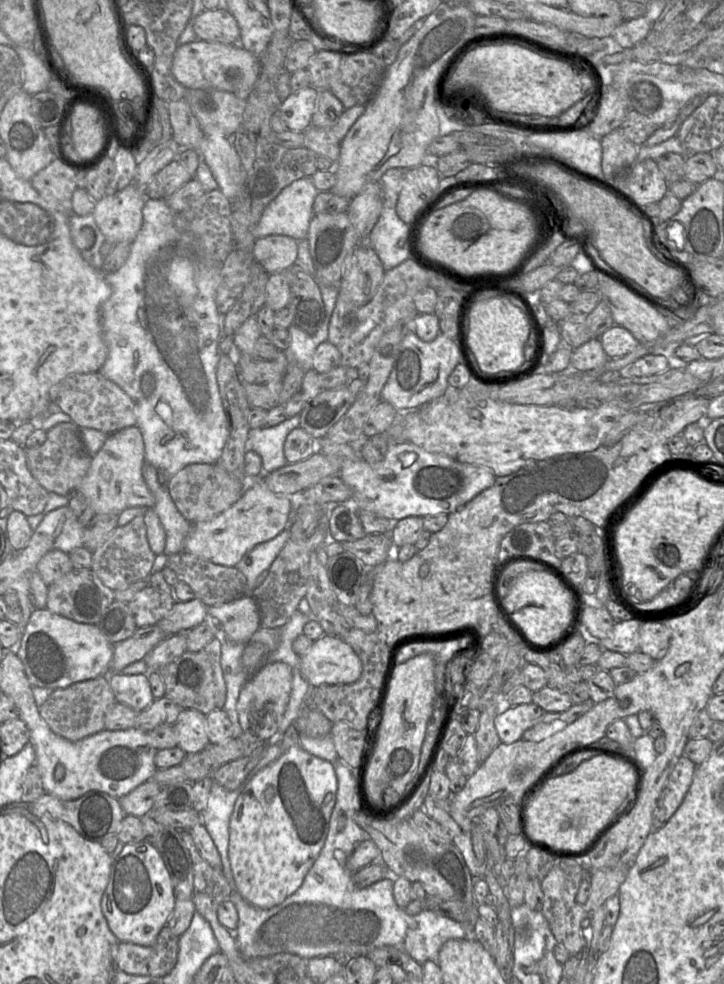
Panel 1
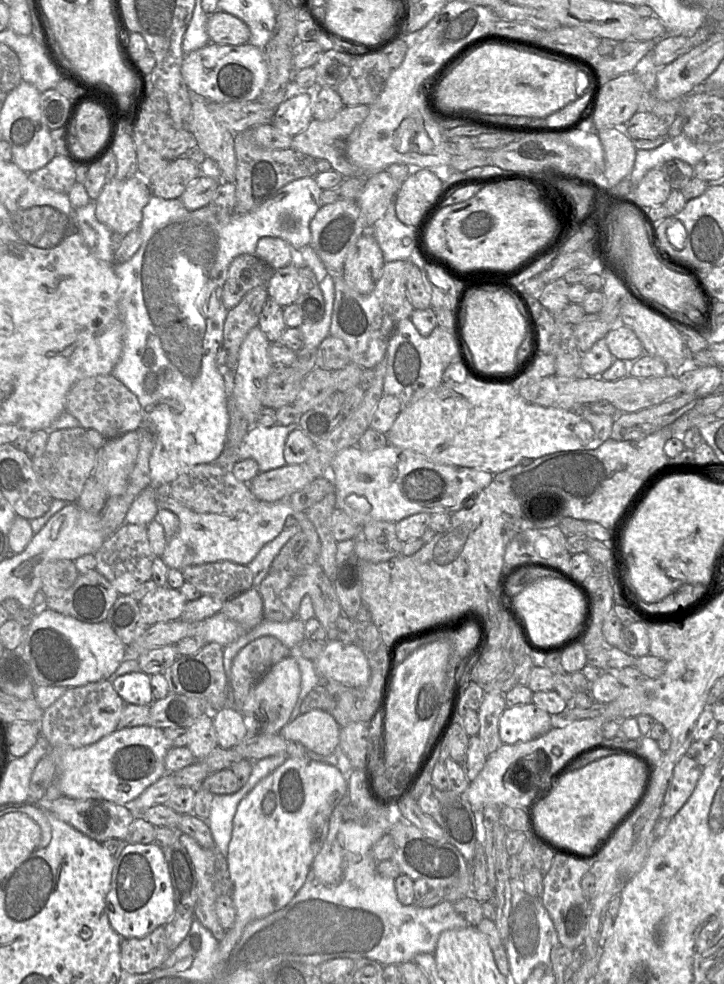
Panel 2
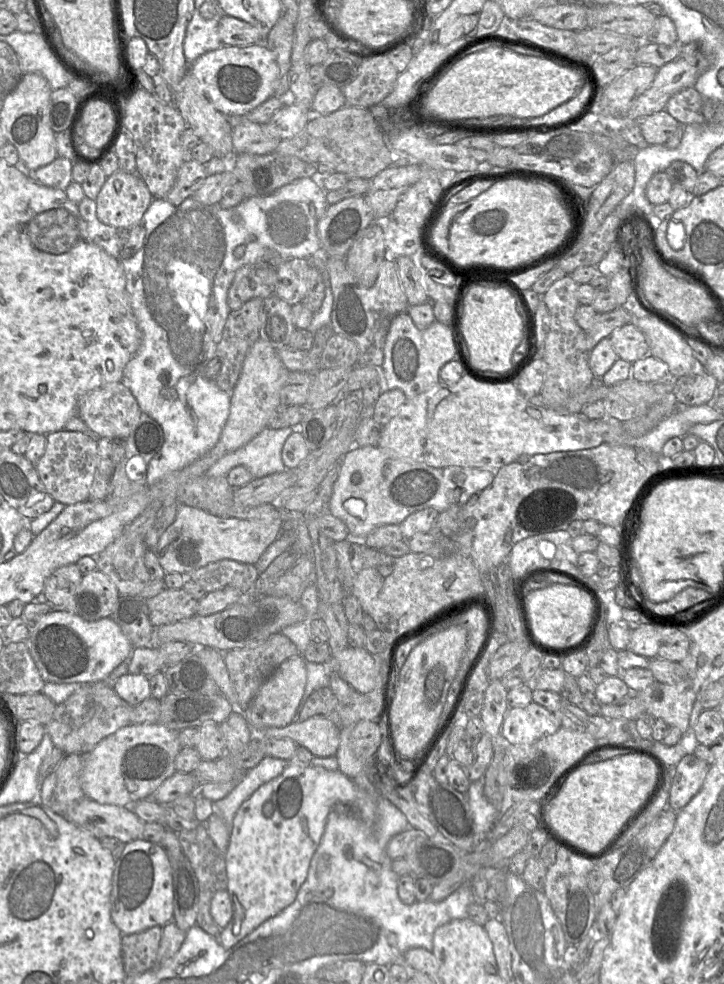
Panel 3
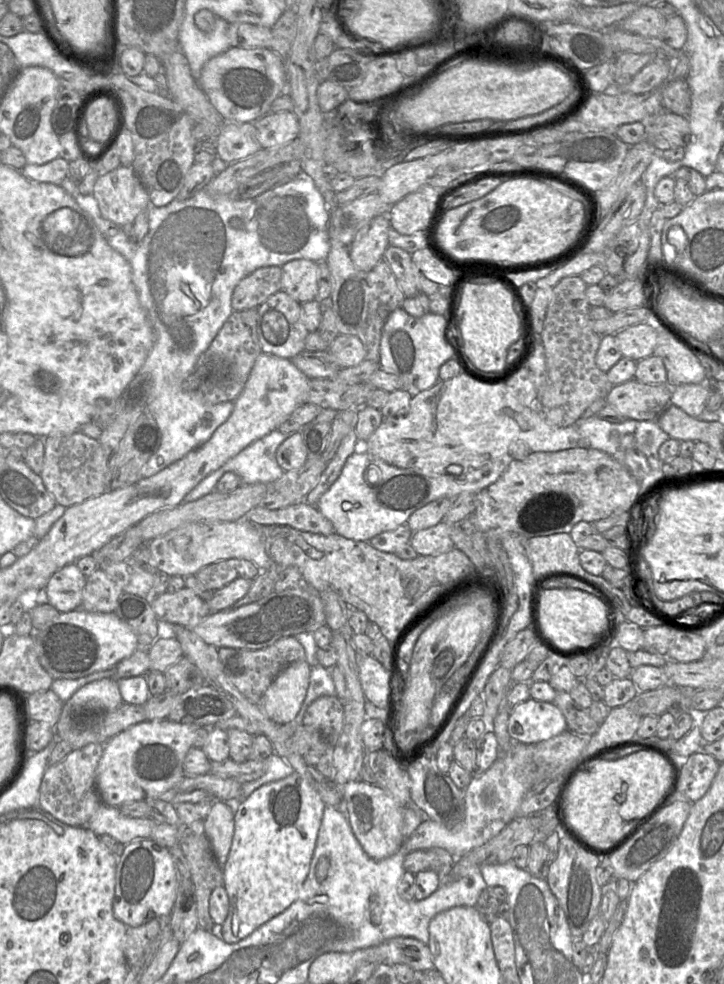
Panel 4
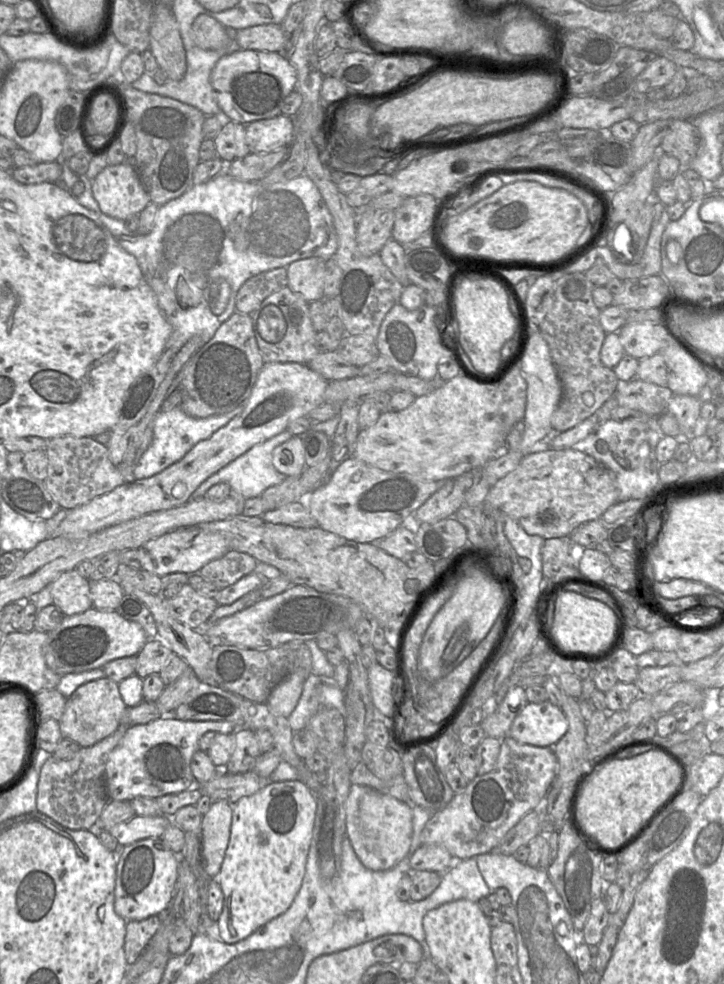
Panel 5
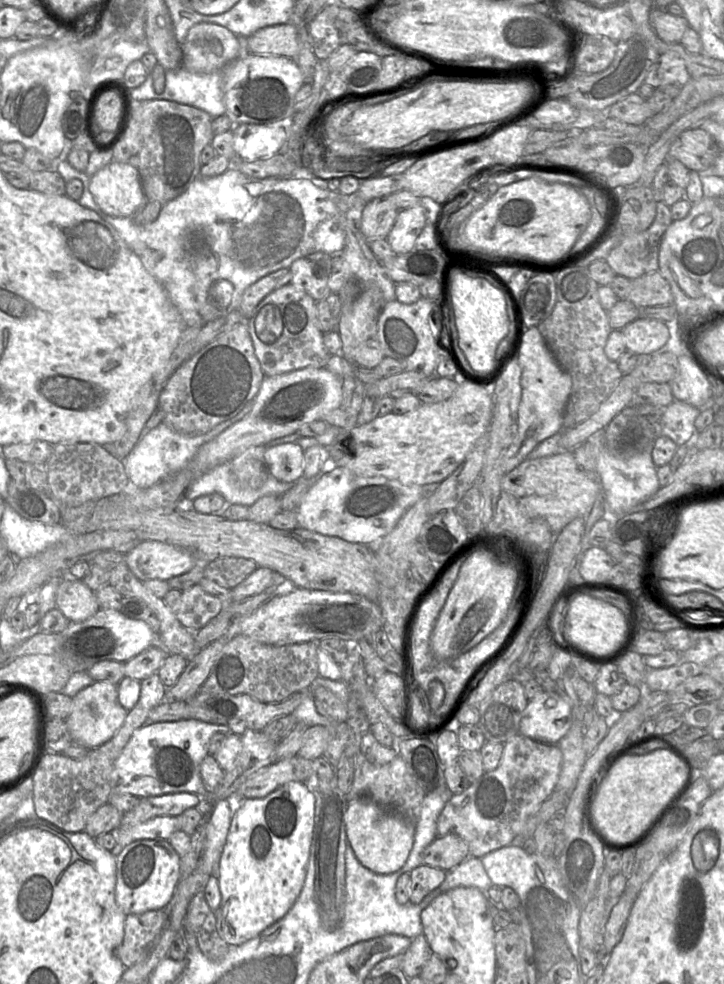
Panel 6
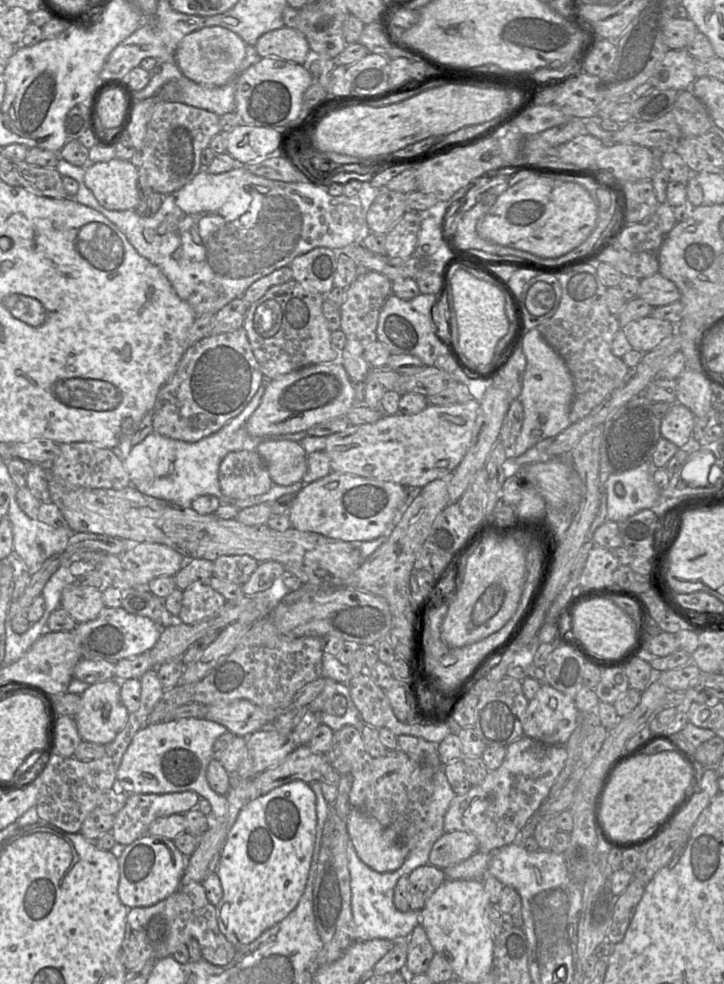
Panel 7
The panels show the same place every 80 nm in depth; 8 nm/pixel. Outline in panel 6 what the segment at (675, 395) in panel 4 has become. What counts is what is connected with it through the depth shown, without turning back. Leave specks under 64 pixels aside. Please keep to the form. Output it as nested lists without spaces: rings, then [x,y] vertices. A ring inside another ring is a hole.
[[[674,400],[664,409],[659,422],[659,434],[669,437],[676,445],[690,444],[695,437],[695,420],[700,410]]]

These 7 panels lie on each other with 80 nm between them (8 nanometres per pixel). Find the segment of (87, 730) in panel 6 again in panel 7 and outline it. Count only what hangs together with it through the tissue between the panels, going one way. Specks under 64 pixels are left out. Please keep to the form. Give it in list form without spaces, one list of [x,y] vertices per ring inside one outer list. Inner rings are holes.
[[[110,679],[96,683],[81,694],[80,709],[74,719],[82,741],[106,745],[125,727],[129,711],[121,702],[120,682]]]

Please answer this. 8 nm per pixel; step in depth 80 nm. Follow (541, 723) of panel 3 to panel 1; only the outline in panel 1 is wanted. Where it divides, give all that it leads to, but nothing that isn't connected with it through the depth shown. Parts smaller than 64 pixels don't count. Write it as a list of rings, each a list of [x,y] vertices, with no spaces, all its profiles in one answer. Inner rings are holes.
[[[533,702],[516,706],[501,703],[499,714],[495,718],[495,727],[500,741],[511,744],[521,740],[523,733],[544,713],[545,711]]]

